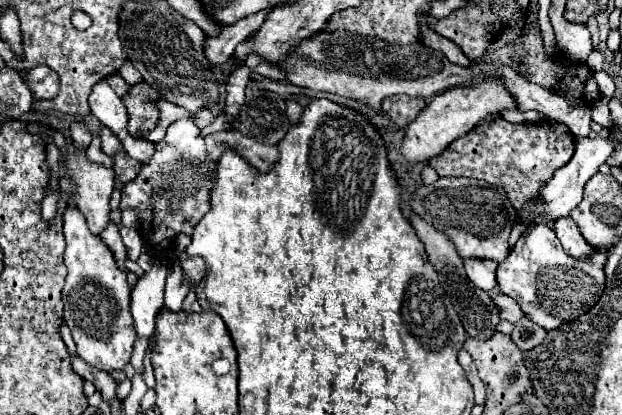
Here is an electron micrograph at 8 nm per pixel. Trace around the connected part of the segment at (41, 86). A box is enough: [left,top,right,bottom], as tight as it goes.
[26,65,60,99]

